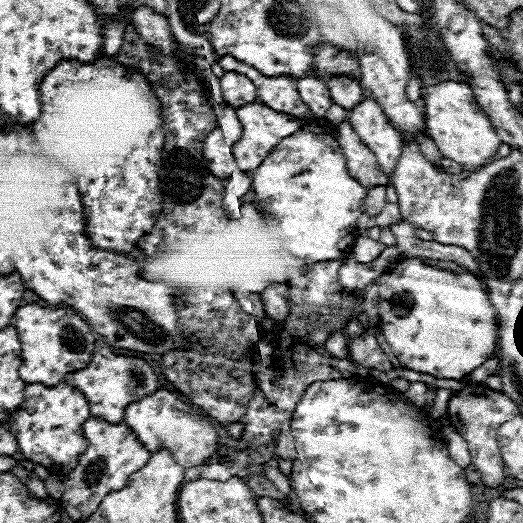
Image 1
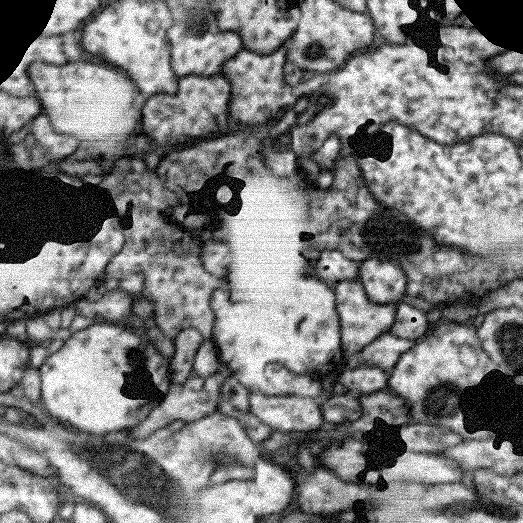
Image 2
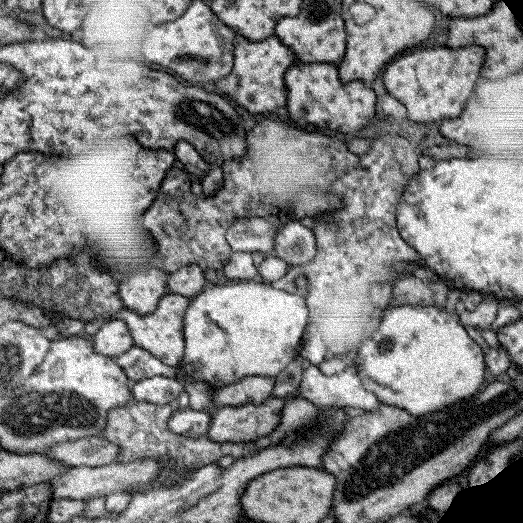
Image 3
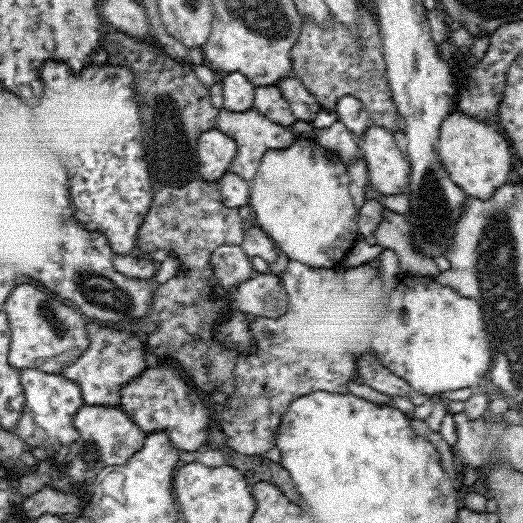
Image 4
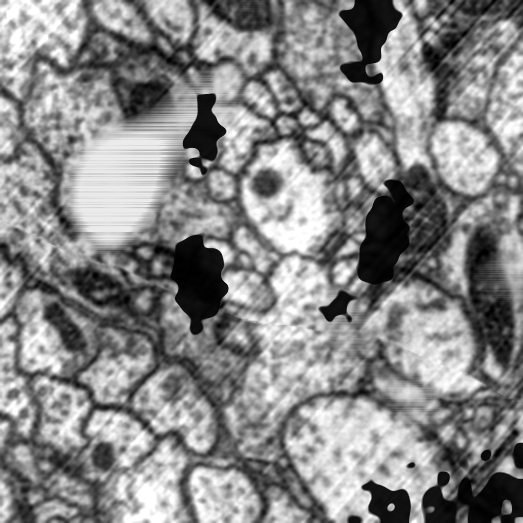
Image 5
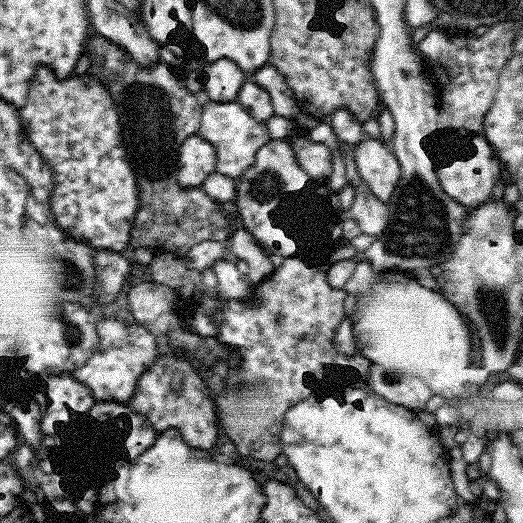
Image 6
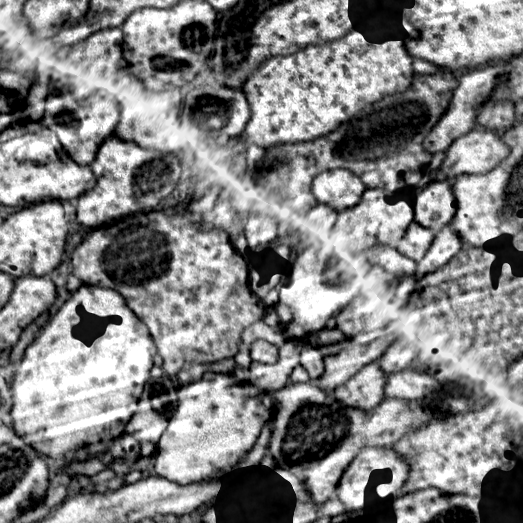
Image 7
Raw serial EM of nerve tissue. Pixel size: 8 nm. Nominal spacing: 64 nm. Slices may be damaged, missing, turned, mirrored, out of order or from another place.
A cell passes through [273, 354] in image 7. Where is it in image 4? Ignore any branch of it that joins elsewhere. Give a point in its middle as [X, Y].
[356, 279]

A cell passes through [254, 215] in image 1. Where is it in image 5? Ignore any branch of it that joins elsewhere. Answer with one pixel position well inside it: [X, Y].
[244, 240]

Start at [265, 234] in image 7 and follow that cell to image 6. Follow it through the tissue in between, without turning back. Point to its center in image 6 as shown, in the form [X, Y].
[233, 285]

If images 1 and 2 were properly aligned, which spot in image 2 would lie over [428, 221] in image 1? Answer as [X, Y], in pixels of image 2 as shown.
[190, 430]

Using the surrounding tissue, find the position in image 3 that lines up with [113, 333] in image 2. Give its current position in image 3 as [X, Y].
[410, 318]

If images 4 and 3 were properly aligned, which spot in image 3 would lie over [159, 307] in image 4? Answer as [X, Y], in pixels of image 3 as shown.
[238, 152]

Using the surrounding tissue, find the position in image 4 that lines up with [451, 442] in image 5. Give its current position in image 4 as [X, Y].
[440, 437]

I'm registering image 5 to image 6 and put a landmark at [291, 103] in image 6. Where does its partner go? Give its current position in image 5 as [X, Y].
[292, 99]

